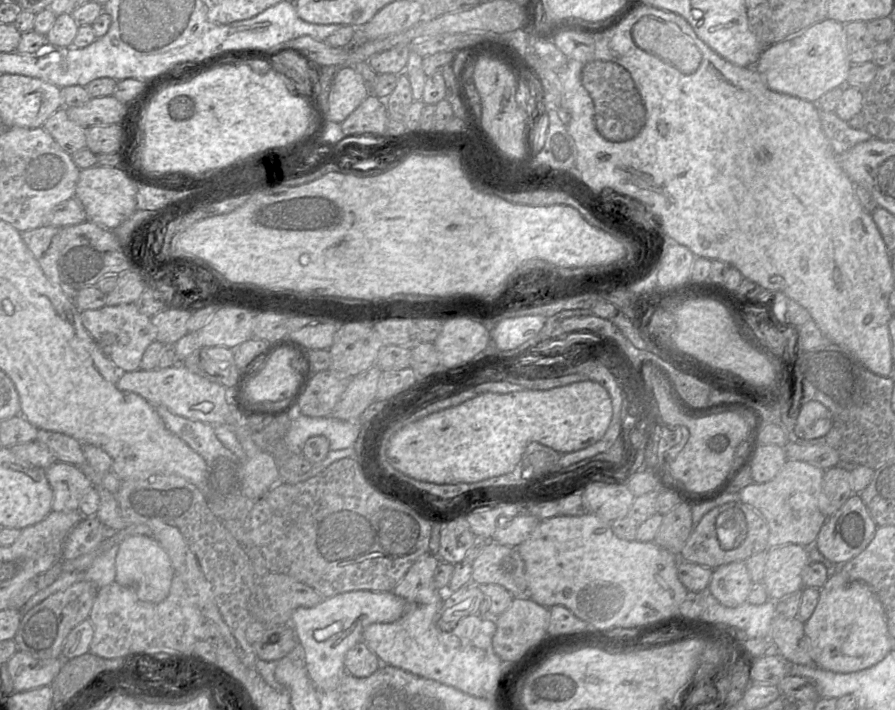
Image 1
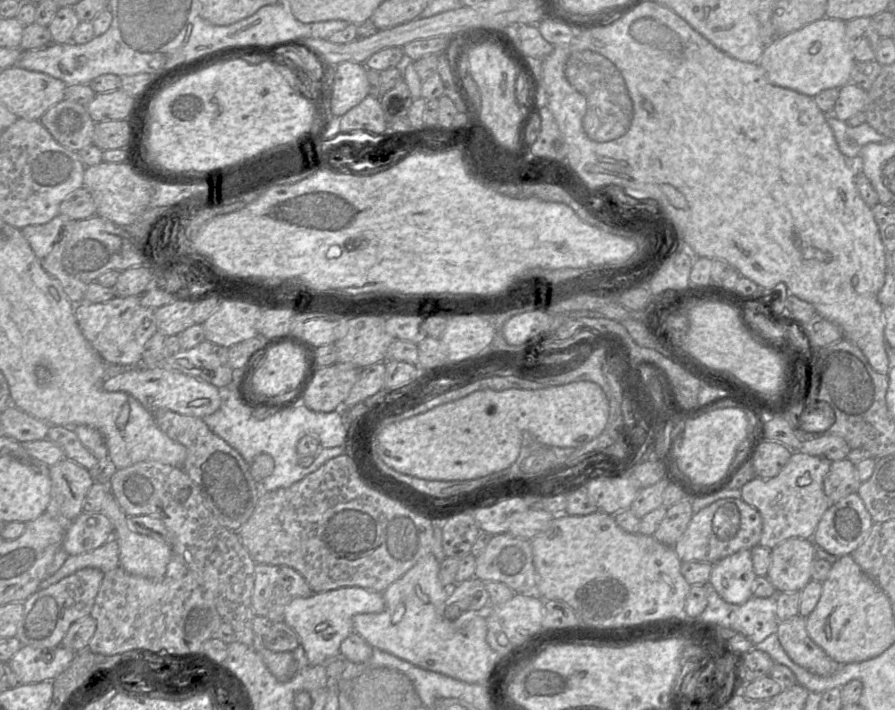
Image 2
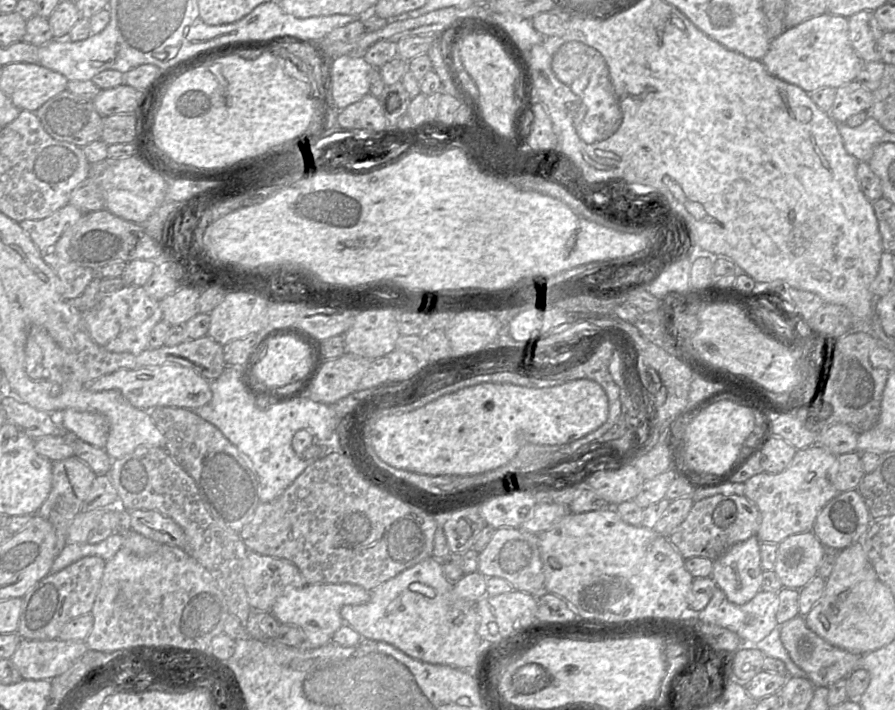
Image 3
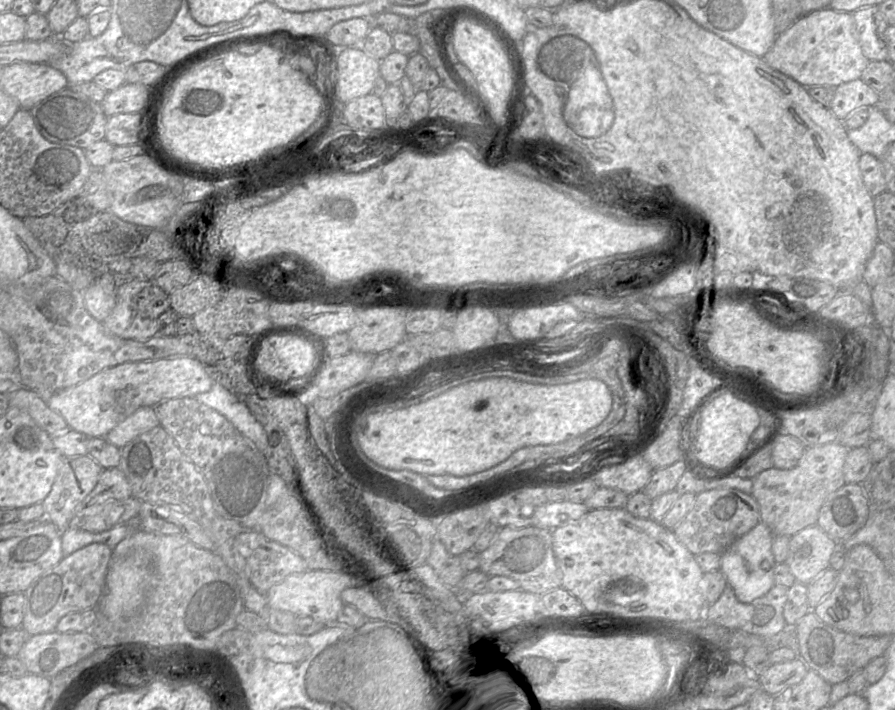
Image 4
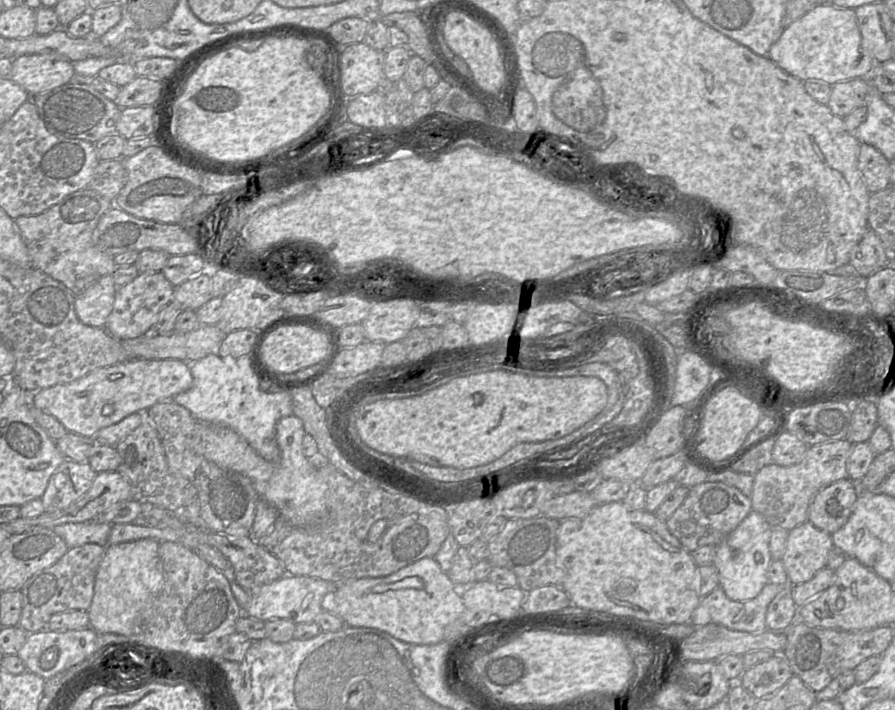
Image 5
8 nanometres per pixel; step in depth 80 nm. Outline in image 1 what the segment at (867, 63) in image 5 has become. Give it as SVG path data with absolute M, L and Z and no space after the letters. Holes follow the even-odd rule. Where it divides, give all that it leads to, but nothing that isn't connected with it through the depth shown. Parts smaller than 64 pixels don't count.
M826 18L805 30L792 34L784 40L763 49L754 68L763 78L770 90L814 103L823 94L833 88L844 87L851 66L852 64L846 53L846 33L844 24Z

